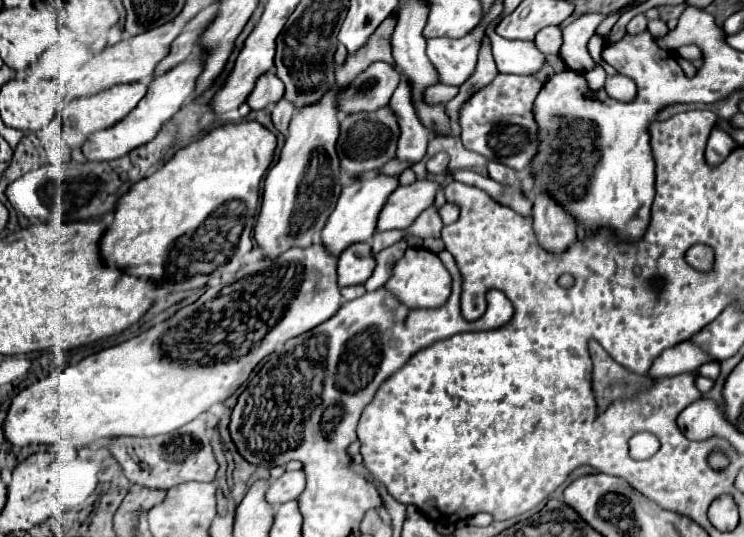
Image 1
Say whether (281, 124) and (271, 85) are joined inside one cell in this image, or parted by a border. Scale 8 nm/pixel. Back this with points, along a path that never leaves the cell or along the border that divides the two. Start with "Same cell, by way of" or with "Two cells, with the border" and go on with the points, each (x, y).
Two cells, with the border (270, 109), (270, 107), (273, 107), (278, 101), (280, 101), (281, 98), (283, 98)

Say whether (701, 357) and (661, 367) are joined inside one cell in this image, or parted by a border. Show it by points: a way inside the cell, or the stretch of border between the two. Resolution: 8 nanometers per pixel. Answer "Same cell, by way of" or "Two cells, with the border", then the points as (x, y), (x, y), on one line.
Same cell, by way of (681, 362)

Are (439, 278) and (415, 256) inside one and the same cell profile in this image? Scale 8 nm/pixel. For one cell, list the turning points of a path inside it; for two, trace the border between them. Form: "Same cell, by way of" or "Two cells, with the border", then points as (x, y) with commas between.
Same cell, by way of (422, 277)

